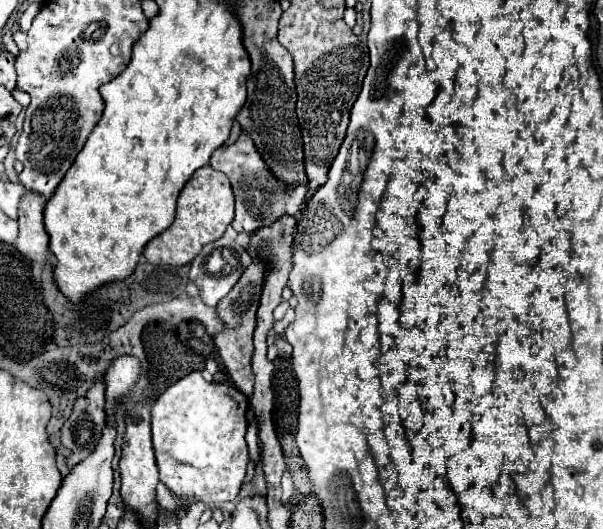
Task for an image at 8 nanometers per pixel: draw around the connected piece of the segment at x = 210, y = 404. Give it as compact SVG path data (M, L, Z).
M191 372L169 386L151 408L161 482L175 496L191 496L195 502L235 500L247 474L247 396L232 384L219 383L207 382L201 372Z

